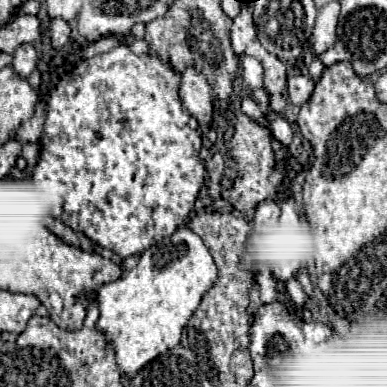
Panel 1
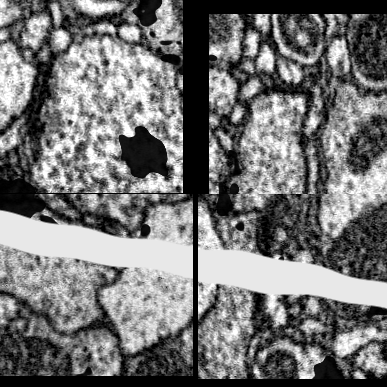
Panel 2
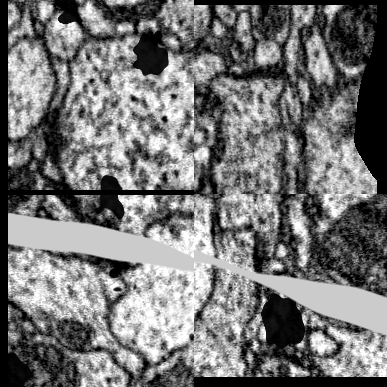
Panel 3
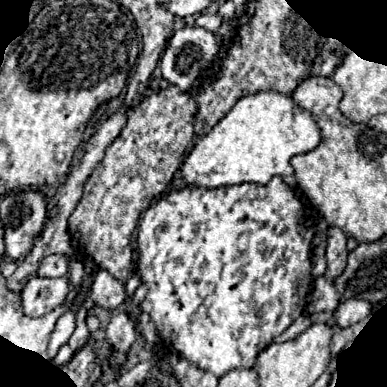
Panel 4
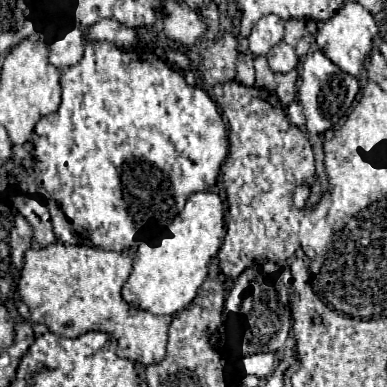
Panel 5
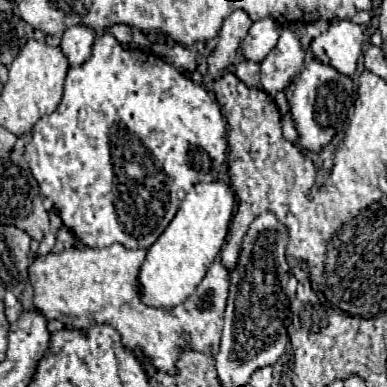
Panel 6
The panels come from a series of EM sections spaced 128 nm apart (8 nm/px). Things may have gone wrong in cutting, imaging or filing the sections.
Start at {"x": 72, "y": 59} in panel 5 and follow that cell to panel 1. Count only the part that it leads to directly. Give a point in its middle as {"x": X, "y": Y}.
{"x": 25, "y": 60}

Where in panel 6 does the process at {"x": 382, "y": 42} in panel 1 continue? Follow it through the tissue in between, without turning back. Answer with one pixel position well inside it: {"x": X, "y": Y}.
{"x": 341, "y": 48}

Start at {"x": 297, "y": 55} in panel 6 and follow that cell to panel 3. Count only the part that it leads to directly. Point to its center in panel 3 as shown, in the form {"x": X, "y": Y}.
{"x": 268, "y": 55}

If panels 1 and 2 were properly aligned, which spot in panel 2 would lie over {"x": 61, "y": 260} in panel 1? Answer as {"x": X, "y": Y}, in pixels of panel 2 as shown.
{"x": 57, "y": 263}

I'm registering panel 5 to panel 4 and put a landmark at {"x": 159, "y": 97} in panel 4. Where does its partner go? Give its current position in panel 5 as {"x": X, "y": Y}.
{"x": 272, "y": 259}

